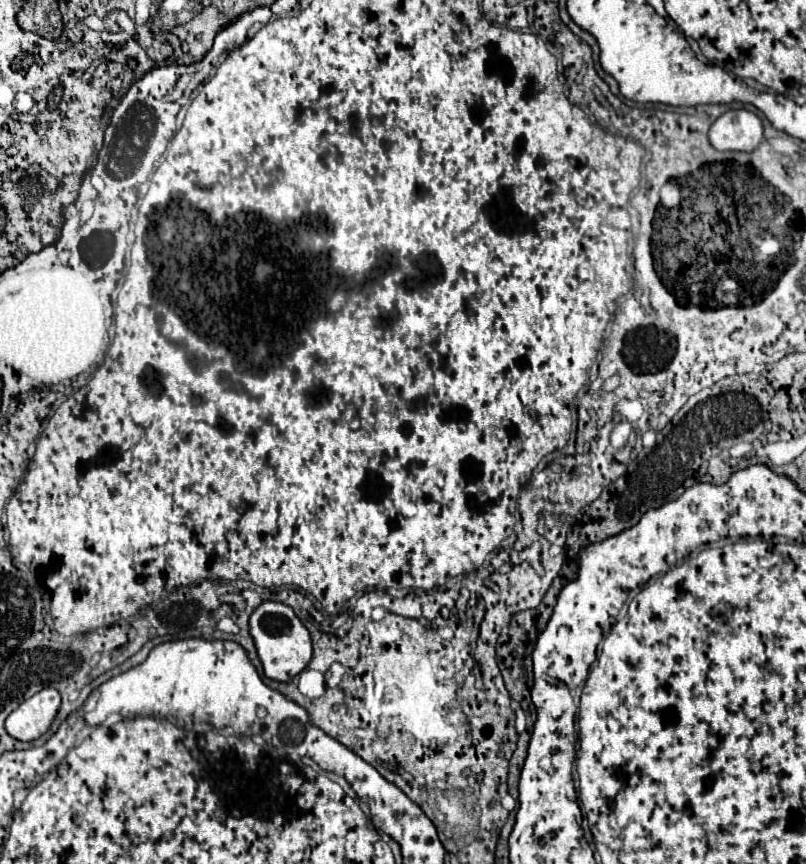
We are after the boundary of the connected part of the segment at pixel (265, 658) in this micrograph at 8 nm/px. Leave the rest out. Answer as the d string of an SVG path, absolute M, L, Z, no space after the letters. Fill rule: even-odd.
M265 601L257 607L257 611L253 611L253 615L249 617L249 625L251 625L255 647L259 651L259 659L263 663L263 671L269 679L289 683L309 665L313 657L311 635L291 607L277 601Z

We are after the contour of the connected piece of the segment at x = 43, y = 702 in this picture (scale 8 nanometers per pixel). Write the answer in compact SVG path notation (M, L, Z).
M45 687L39 693L35 693L31 699L23 701L7 717L5 729L11 737L19 741L35 741L49 729L49 725L57 715L59 705L61 705L59 691Z

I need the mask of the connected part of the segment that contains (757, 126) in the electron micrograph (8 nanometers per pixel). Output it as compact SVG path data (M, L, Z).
M747 109L727 111L711 125L709 141L717 151L751 153L763 141L761 119Z

